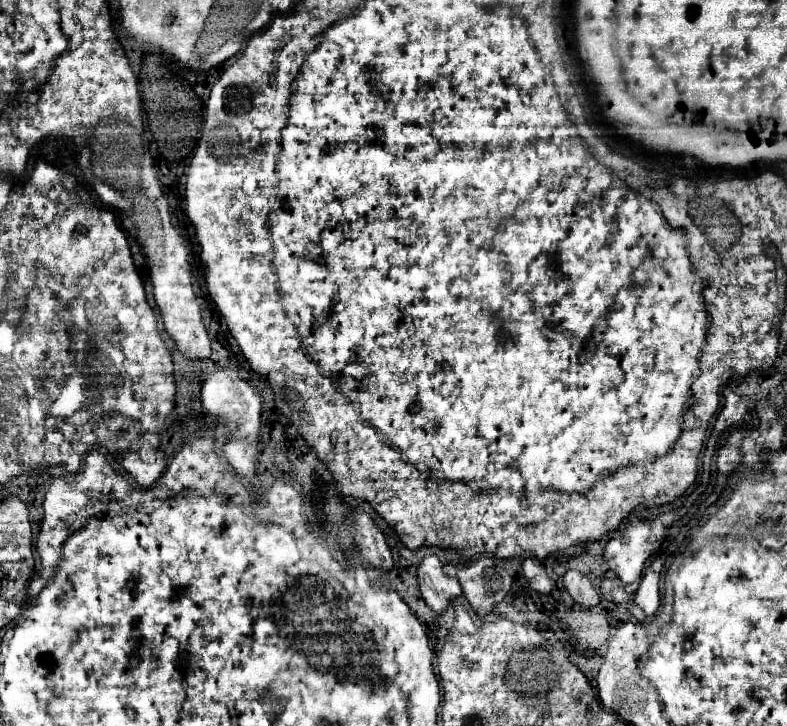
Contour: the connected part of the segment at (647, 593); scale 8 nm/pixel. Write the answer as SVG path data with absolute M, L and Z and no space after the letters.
M658 558L646 568L646 574L644 574L644 578L640 582L640 588L636 592L636 598L634 598L634 602L644 610L646 616L652 616L658 610L658 606L660 606L658 582L660 582L662 564L664 564L664 560Z

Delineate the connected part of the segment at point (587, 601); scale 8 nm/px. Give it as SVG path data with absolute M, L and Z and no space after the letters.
M568 570L564 574L564 586L570 592L570 596L574 598L576 604L580 604L582 608L594 608L600 604L600 596L592 586L592 580L586 578L584 574L576 572L576 570Z

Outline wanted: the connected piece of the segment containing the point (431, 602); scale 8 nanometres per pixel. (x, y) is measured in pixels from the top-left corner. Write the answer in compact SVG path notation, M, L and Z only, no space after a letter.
M432 554L426 556L418 566L418 582L424 602L436 612L444 614L446 608L462 594L456 578L446 578L442 572L442 562Z

